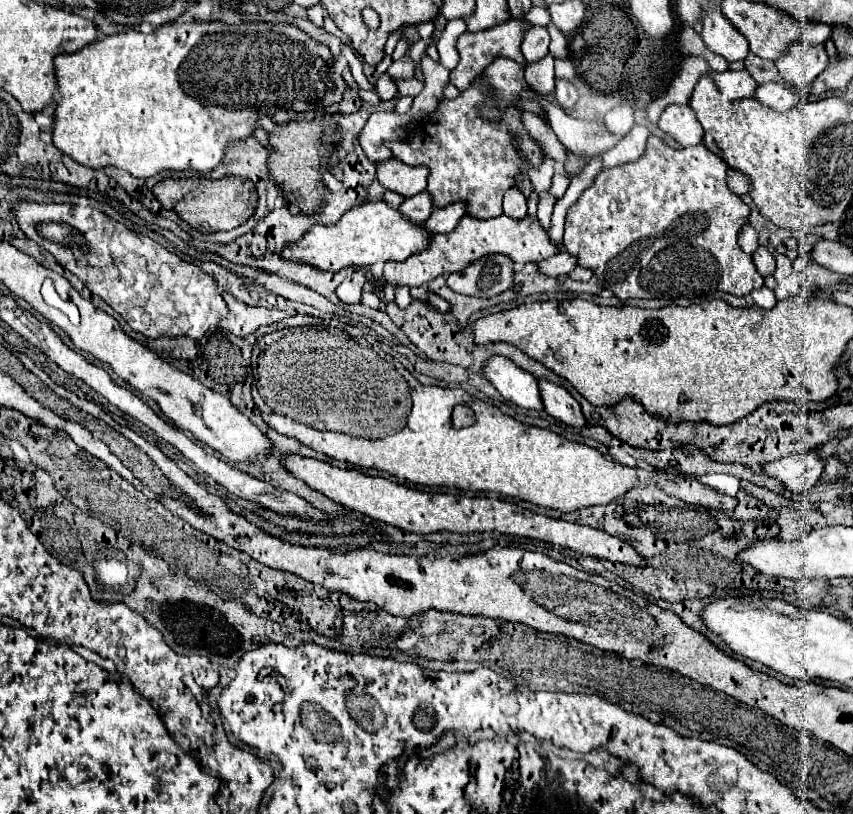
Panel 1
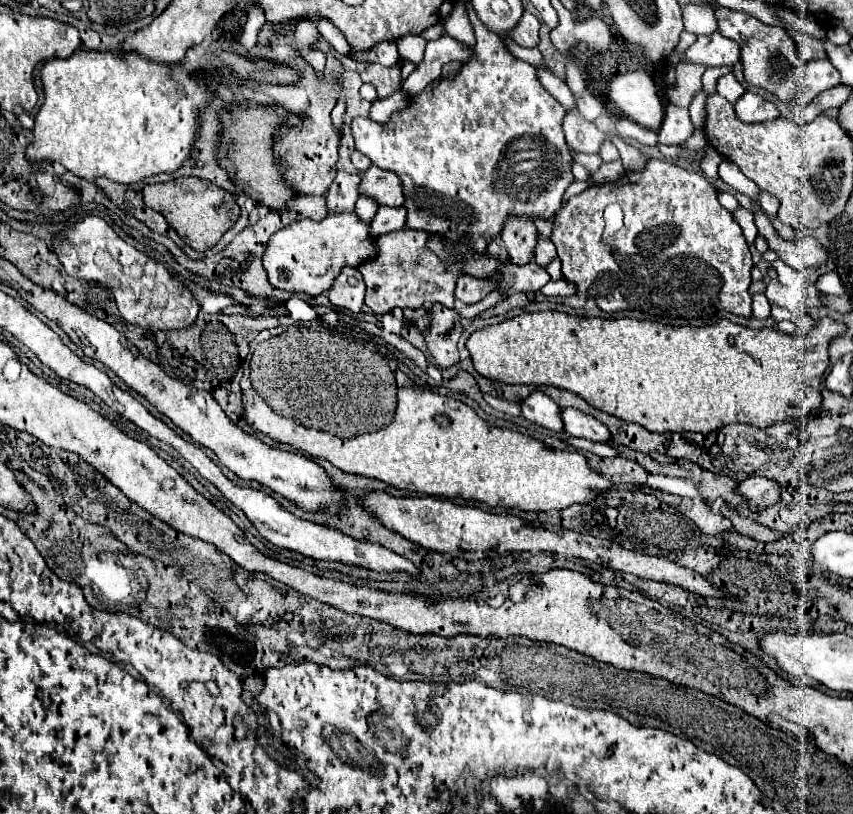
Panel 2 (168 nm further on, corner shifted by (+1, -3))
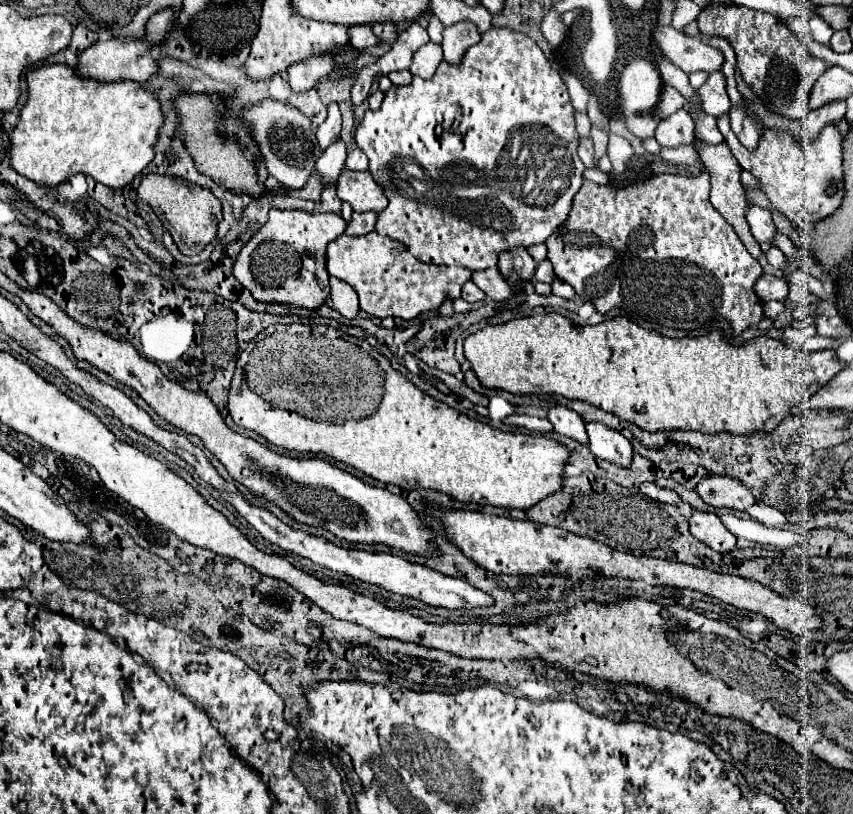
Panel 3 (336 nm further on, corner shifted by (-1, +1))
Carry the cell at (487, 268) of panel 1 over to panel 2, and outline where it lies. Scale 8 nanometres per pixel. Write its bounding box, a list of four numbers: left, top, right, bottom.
[454,273,502,303]

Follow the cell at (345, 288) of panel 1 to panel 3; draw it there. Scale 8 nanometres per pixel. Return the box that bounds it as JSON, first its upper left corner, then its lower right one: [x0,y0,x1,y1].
[330,279,360,319]

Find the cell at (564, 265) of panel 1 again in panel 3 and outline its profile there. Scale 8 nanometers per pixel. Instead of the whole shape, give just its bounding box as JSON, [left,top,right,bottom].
[472,267,512,301]

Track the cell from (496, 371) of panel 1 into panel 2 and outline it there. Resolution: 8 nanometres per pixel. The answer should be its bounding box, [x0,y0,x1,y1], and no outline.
[520,391,562,431]

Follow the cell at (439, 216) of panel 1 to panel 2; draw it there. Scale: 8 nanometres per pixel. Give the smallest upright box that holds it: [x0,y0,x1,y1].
[358,229,499,315]

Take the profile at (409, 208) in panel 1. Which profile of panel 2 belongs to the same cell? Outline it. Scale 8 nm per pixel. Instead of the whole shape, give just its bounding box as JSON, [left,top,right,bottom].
[370,207,406,235]

